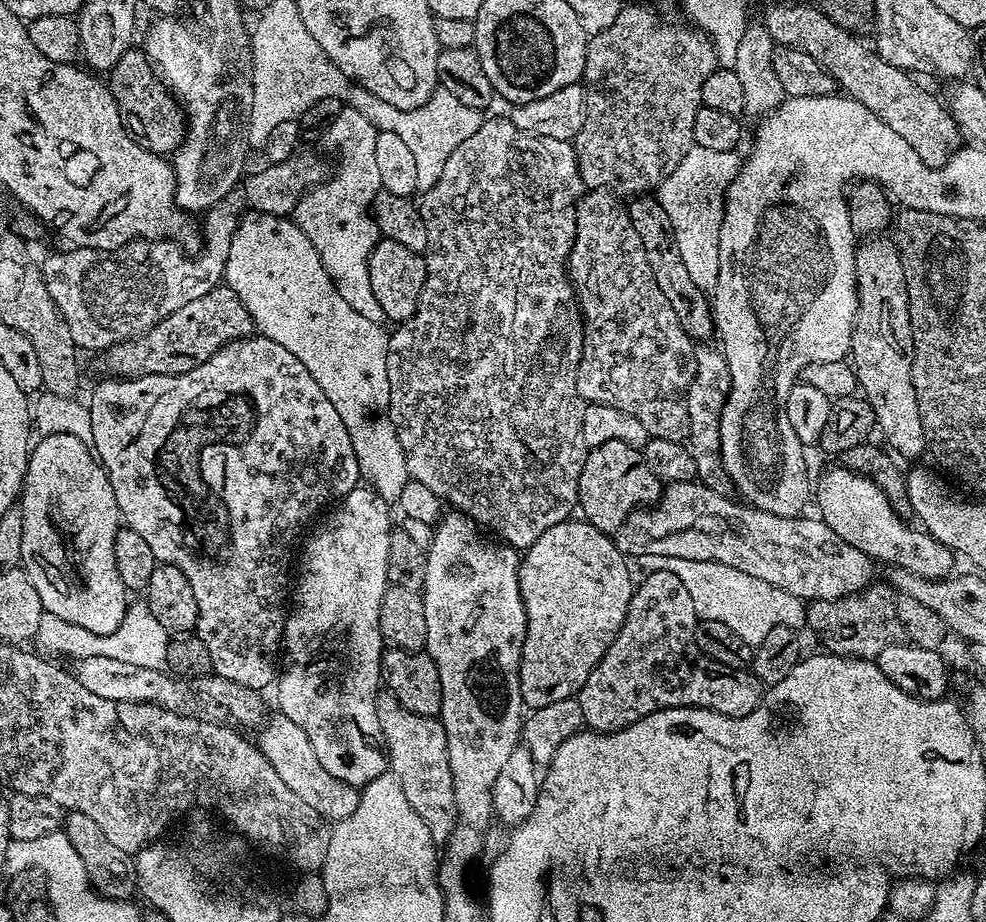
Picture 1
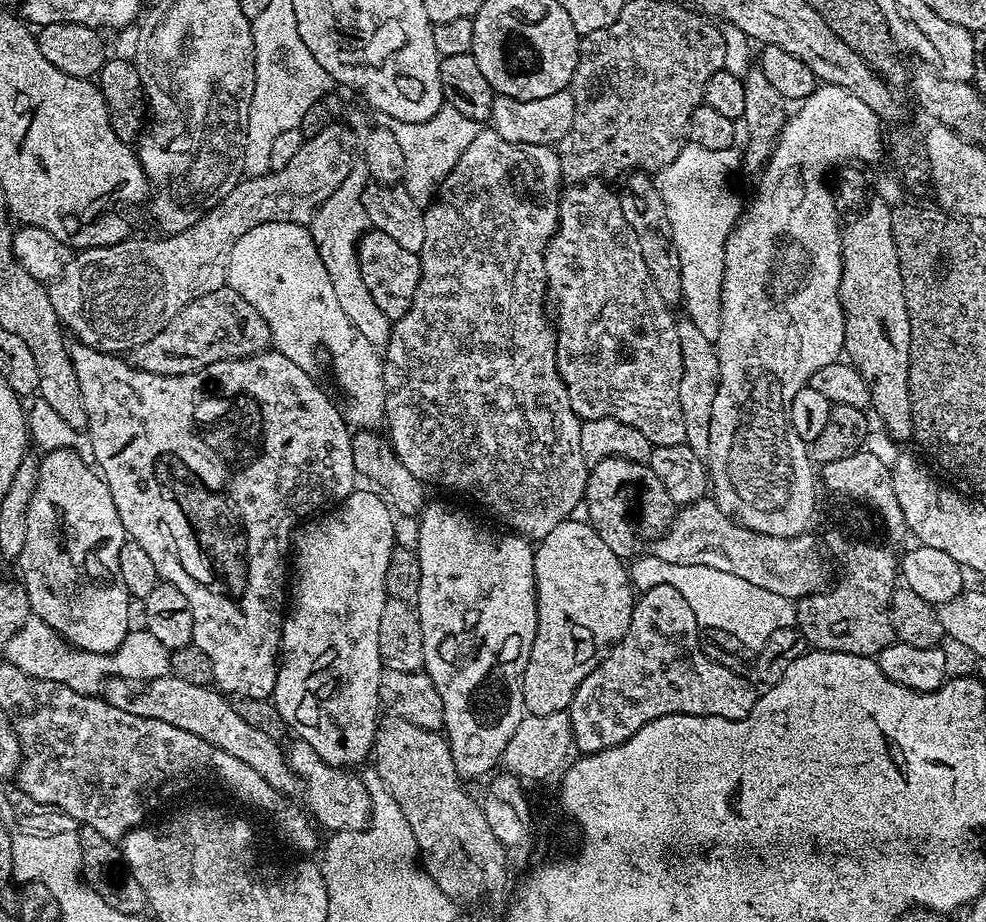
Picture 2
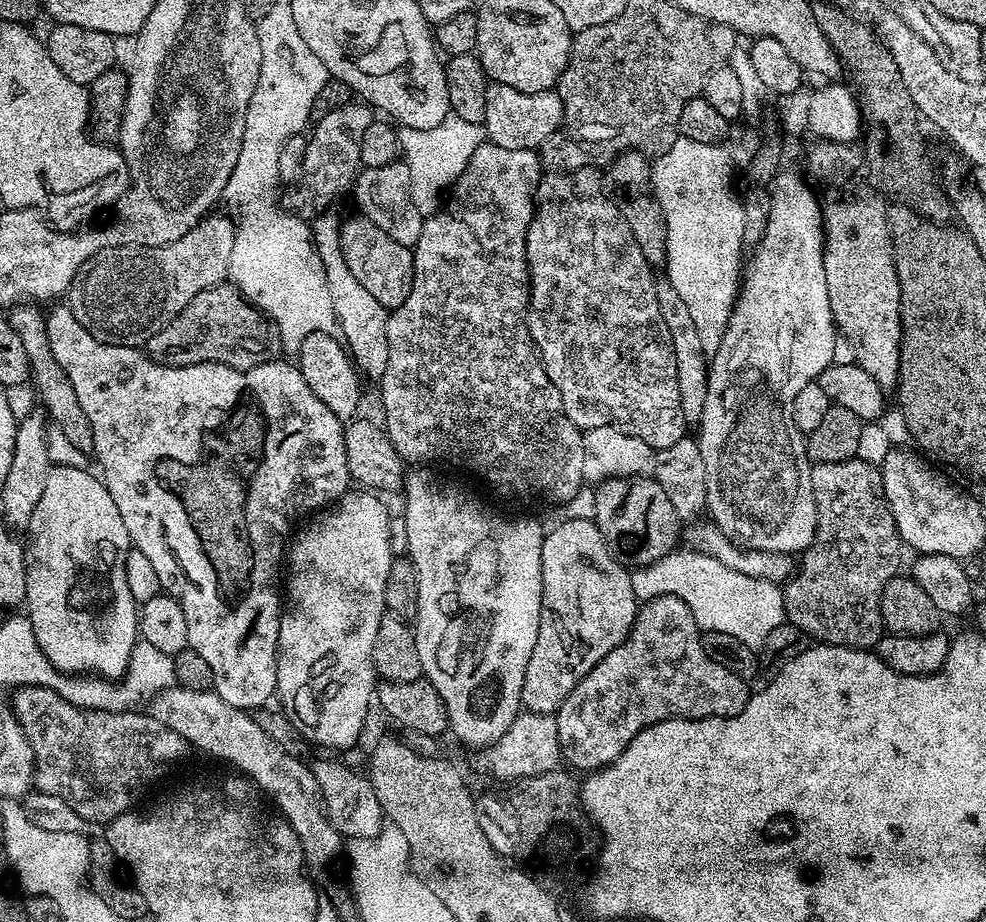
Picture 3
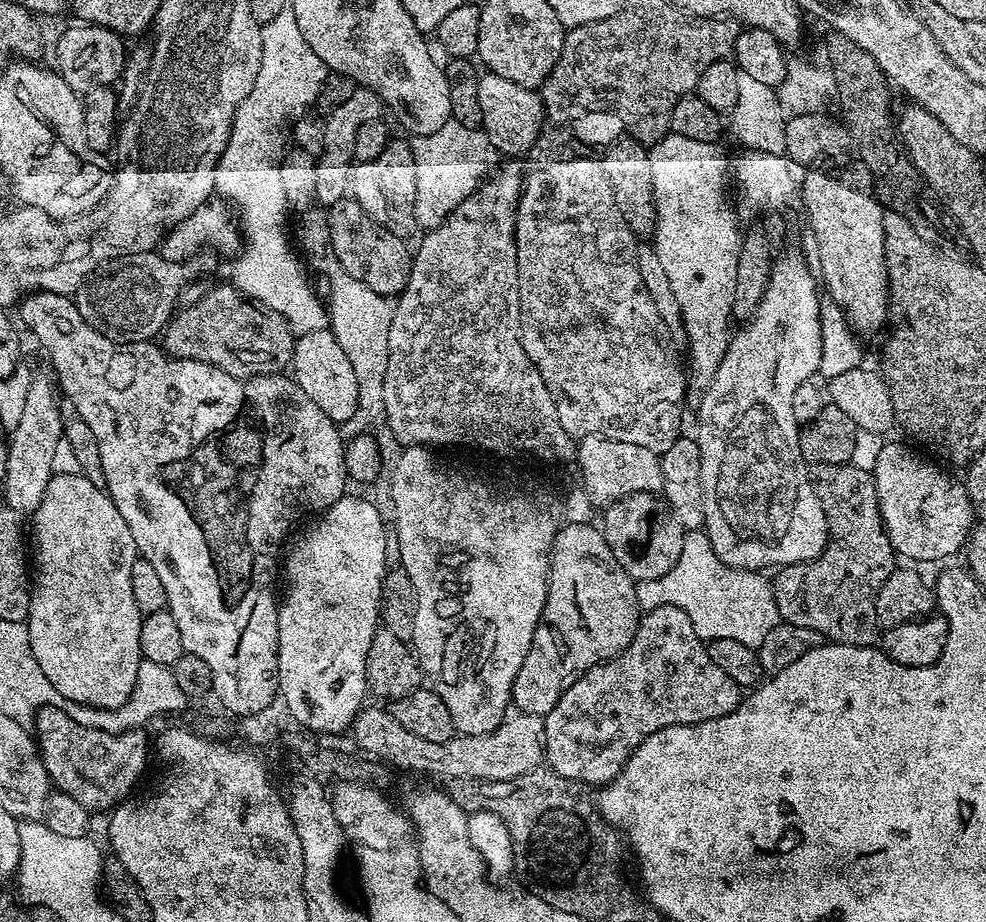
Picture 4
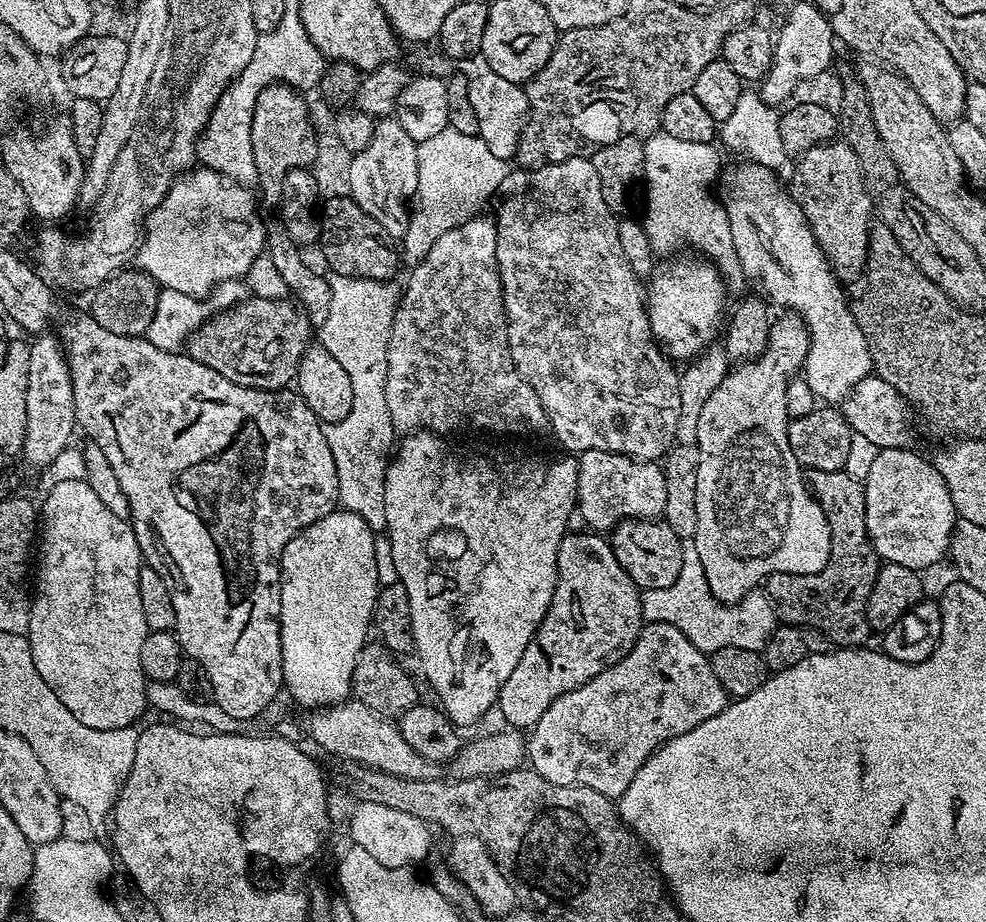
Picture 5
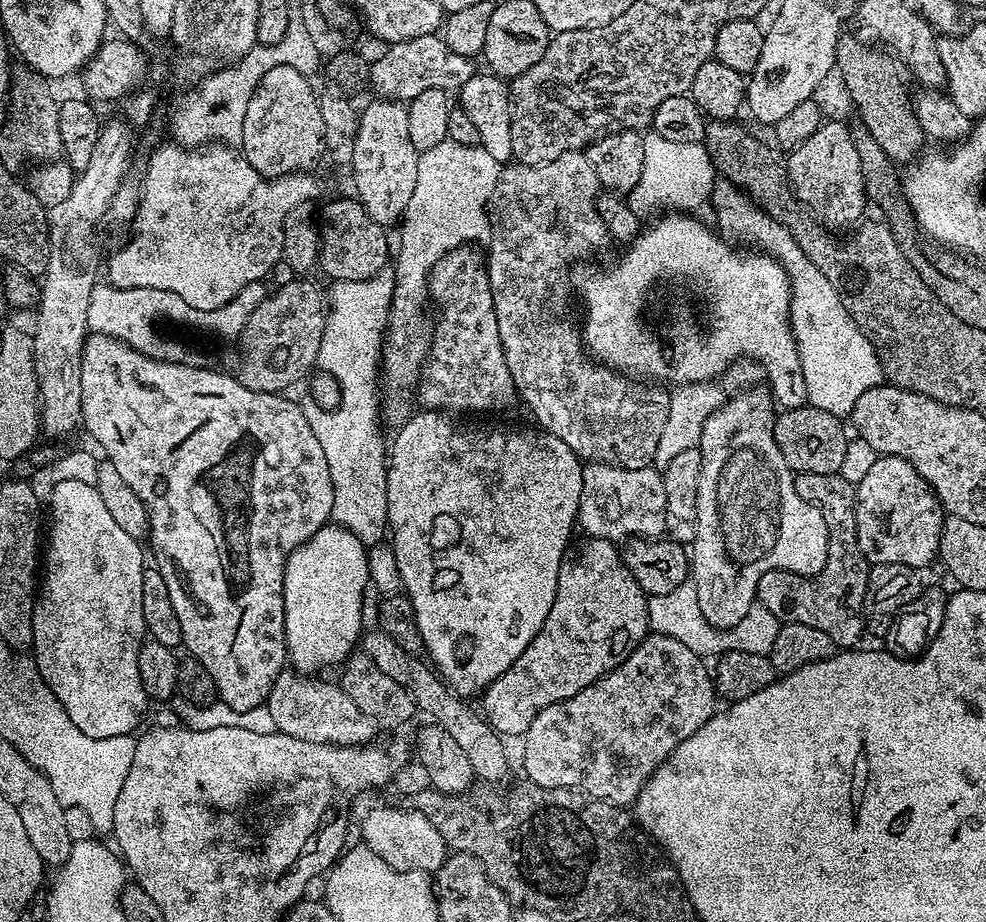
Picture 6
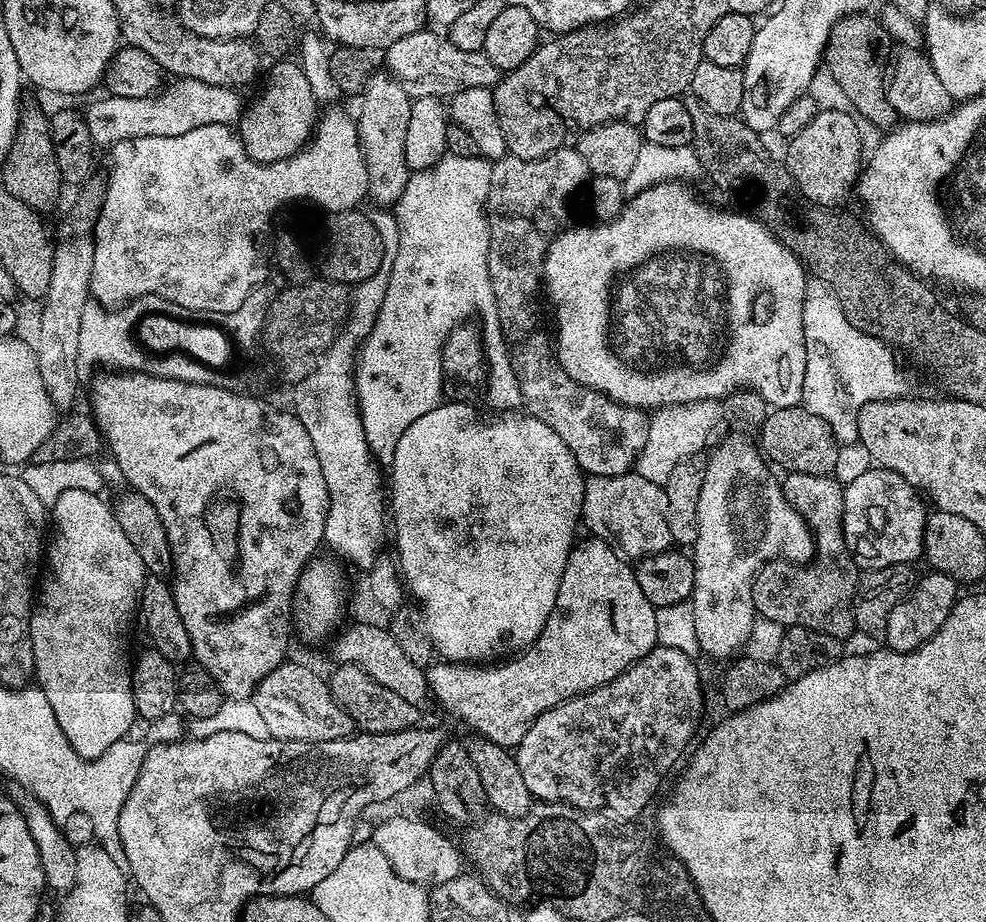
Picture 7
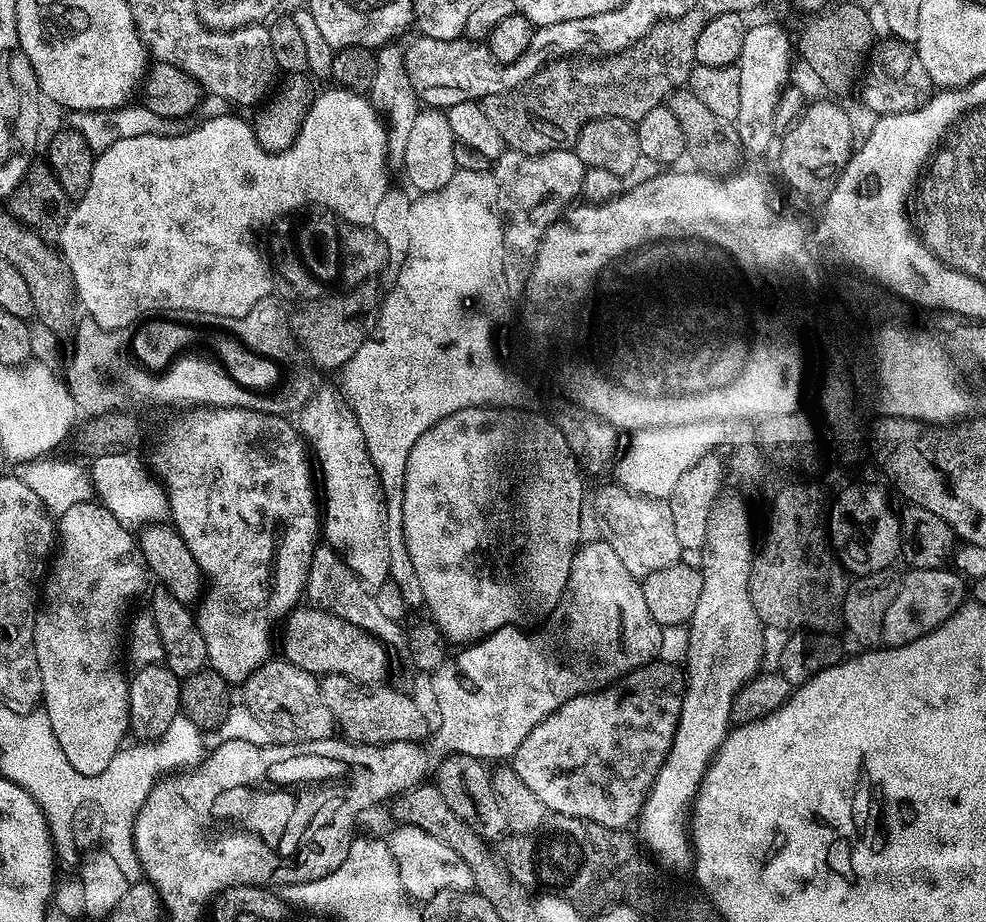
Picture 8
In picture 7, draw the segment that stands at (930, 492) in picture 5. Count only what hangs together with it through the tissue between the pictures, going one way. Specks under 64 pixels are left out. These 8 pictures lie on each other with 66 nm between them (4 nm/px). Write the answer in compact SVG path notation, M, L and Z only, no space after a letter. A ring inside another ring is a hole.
M873 466L844 489L844 541L861 570L912 564L924 550L924 523L928 521L925 501L916 489L889 468Z

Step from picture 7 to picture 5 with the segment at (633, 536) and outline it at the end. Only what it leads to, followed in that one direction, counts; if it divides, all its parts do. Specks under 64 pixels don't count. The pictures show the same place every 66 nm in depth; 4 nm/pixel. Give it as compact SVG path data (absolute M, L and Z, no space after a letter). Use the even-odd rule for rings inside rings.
M586 450L578 456L578 490L576 491L578 516L585 520L589 529L604 534L621 524L623 520L651 520L663 517L666 506L666 478L663 467L651 460L636 460L606 450Z

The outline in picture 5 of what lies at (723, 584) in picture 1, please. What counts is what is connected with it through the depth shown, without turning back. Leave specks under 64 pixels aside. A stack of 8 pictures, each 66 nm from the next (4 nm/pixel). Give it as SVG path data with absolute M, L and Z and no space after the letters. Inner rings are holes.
M696 547L689 549L689 557L682 562L682 571L678 573L678 582L674 586L646 588L641 591L642 614L649 624L666 622L678 626L698 650L711 654L726 646L742 646L742 650L760 652L766 646L770 634L778 627L776 611L764 590L747 592L735 602L721 602L712 596L706 582L702 562L698 559Z

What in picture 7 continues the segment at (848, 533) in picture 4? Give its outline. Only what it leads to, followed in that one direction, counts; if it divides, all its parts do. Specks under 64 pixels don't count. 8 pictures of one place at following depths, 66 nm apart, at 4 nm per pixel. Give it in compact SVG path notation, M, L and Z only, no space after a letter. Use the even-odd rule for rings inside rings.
M789 472L783 477L784 496L798 510L798 514L807 522L816 542L816 551L807 564L794 564L786 560L772 560L756 570L752 578L752 601L757 613L770 622L783 624L785 628L806 626L810 630L822 630L834 638L847 641L848 635L856 632L856 623L852 613L852 603L856 587L862 572L856 566L856 559L848 552L844 541L844 489L832 474L815 476L801 472Z

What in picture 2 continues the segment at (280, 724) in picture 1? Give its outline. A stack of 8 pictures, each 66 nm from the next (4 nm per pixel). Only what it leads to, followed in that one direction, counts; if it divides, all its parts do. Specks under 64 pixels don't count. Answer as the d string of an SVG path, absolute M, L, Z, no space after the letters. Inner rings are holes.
M296 738L293 741L292 749L289 747L286 752L288 764L296 773L302 785L302 792L304 788L304 796L308 799L306 808L311 819L321 829L328 828L329 833L365 827L368 817L372 814L372 799L366 790L364 780L355 780L351 771L330 766L325 760L318 758L318 754L314 754L313 748L304 740Z

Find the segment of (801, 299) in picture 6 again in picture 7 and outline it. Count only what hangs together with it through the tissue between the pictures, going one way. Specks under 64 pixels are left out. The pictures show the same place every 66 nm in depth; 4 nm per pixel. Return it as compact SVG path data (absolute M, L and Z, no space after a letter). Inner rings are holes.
M824 288L817 289L811 289L803 302L806 372L800 406L831 427L837 444L850 445L859 441L857 420L862 408L874 401L901 399L909 393L910 384L900 376L892 350L883 346L880 339L851 325L831 293ZM888 372L894 374L898 384L888 386Z

